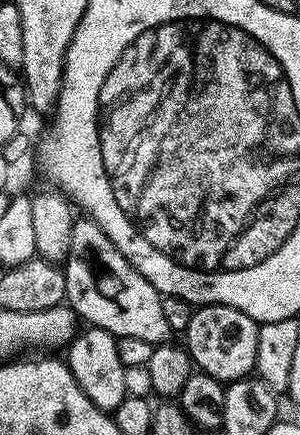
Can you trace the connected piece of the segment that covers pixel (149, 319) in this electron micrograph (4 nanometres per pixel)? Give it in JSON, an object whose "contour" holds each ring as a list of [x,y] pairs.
{"contour":[[[81,217],[74,222],[69,258],[63,270],[68,306],[88,326],[110,331],[117,339],[140,337],[154,345],[160,345],[170,338],[167,317],[163,317],[161,292],[133,268],[119,249],[115,249],[111,237],[99,229],[94,219]]]}

